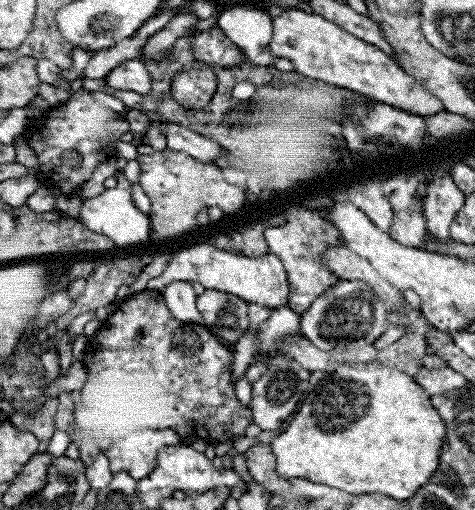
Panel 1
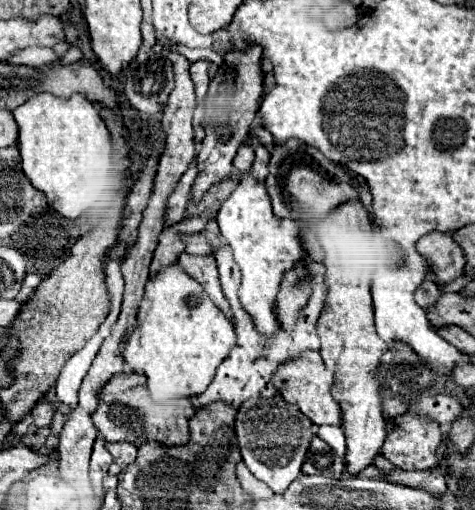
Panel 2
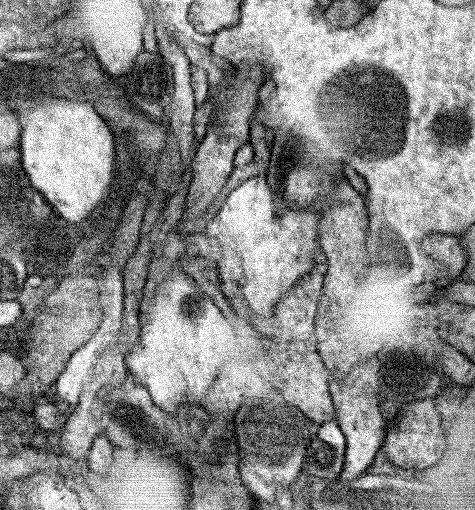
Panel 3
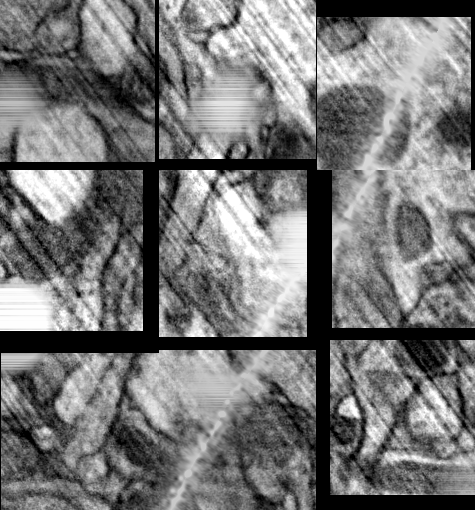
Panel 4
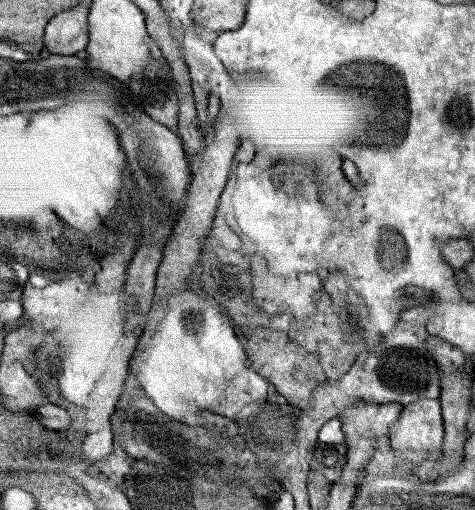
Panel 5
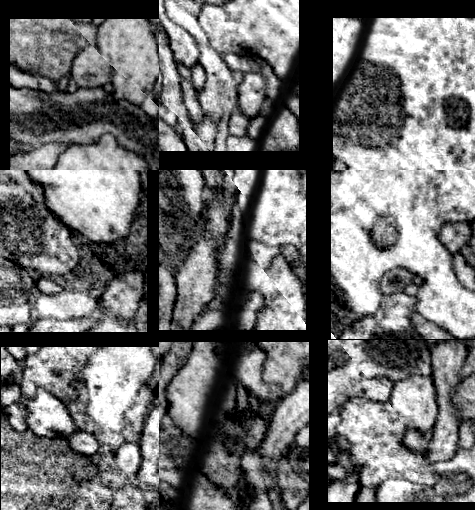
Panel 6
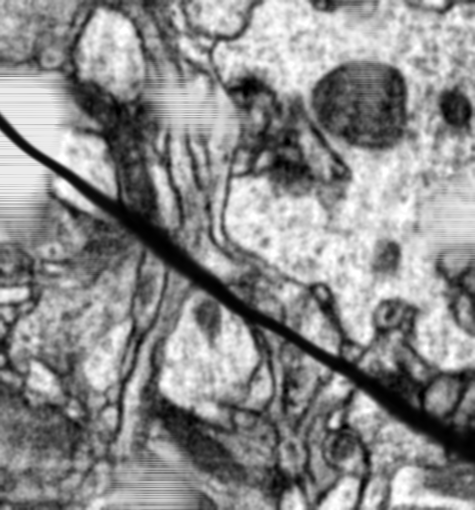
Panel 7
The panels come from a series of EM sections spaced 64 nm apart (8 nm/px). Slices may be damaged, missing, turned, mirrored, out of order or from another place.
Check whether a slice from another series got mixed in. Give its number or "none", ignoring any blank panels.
1

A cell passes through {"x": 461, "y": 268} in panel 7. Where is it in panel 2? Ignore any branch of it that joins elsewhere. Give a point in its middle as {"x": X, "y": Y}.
{"x": 447, "y": 258}

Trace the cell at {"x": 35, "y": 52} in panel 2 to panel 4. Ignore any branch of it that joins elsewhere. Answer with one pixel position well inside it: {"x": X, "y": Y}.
{"x": 4, "y": 55}

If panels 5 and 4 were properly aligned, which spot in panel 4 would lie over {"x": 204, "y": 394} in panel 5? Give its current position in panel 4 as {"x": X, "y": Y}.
{"x": 200, "y": 414}

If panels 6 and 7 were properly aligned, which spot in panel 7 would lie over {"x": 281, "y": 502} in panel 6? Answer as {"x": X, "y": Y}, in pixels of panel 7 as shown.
{"x": 310, "y": 490}

